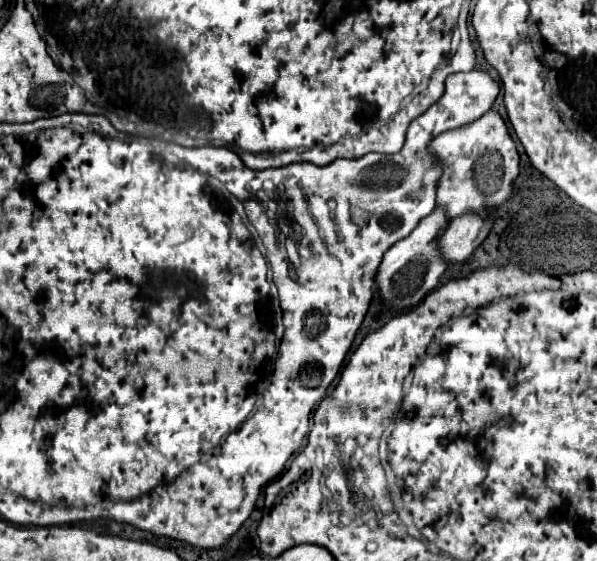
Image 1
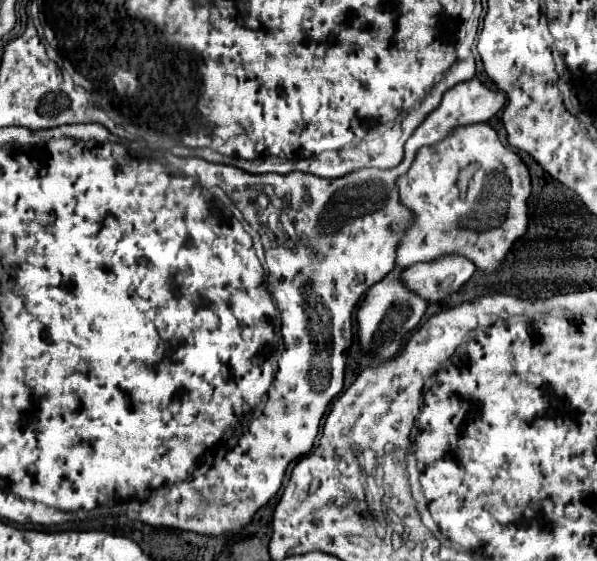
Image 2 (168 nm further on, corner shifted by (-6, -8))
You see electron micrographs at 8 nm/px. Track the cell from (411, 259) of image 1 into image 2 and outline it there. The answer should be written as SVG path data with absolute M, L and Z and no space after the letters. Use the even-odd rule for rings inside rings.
M394 268L390 274L386 274L378 284L374 284L358 310L358 338L364 352L374 352L380 358L394 356L408 334L418 326L420 318L424 316L428 308L428 300L422 300L418 294L410 292L398 276L402 274L402 268Z

